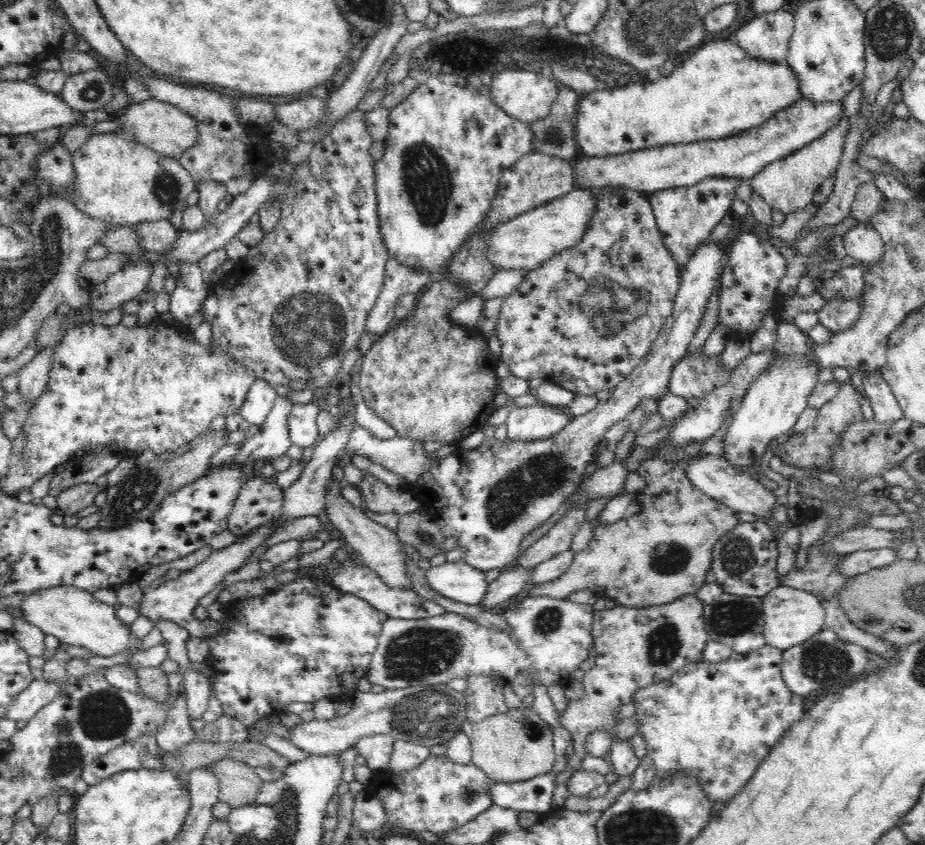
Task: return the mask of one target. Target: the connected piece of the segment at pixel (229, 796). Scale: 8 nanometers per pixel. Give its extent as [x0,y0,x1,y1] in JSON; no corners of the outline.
[206,758,265,808]

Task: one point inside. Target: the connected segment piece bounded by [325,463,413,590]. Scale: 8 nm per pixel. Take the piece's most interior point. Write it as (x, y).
(377, 547)

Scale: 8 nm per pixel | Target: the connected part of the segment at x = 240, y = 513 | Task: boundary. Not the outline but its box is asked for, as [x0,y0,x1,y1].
[226,476,284,535]

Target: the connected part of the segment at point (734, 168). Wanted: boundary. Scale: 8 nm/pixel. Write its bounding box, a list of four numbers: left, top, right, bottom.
[572,99,842,196]

